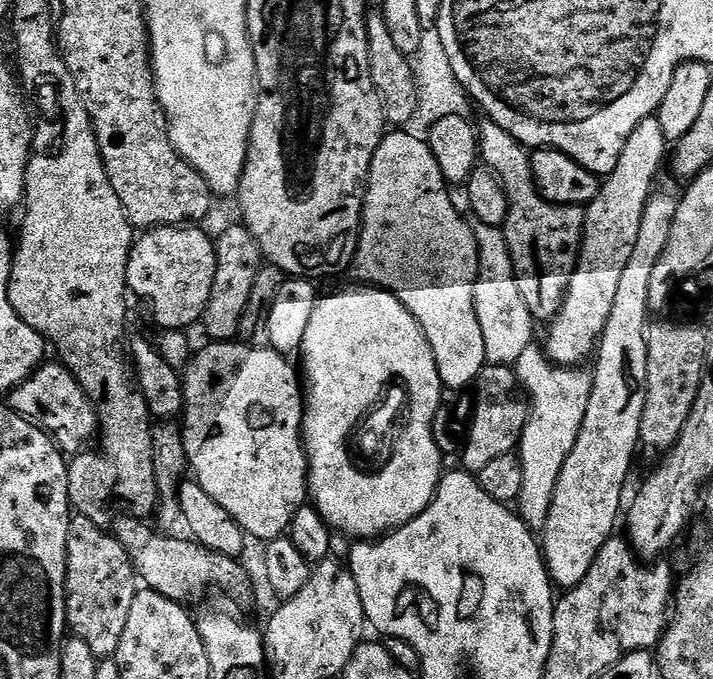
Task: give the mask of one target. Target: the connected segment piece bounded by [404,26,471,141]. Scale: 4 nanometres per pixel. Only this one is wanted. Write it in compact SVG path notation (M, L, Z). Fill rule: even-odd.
M434 26L424 30L418 49L410 58L412 76L416 82L416 106L412 118L404 125L404 130L412 138L427 141L432 126L441 118L452 115L467 117L471 106L470 98L461 86L459 73L450 65L450 58L447 57L446 48L442 45L441 34Z

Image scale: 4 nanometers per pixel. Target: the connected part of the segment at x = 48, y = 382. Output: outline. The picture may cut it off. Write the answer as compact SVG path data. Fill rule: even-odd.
M59 362L43 363L34 373L13 388L7 397L8 407L19 416L24 416L46 433L65 457L79 456L89 447L88 439L93 439L98 424L95 408L85 396L82 386L70 374L68 368Z

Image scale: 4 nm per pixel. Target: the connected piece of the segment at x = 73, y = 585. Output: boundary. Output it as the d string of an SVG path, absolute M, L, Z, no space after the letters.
M76 514L69 519L68 533L66 534L66 566L68 567L68 573L64 579L64 601L66 602L66 610L68 611L68 628L71 635L82 638L82 642L86 642L86 646L90 646L90 650L98 658L112 658L115 657L118 650L118 642L122 642L122 630L126 630L126 618L130 618L130 605L134 602L138 591L138 577L135 568L133 568L130 562L130 558L126 554L126 550L122 546L122 542L118 542L111 531L104 531L108 530L105 530L101 525L96 524L85 516Z

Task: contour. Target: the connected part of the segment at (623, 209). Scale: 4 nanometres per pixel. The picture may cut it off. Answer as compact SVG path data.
M656 115L638 122L638 126L634 126L634 134L630 134L630 138L626 138L626 146L622 146L618 166L614 166L612 173L601 183L600 193L594 197L591 204L587 205L584 213L584 239L580 242L576 269L572 272L568 293L564 296L560 312L547 325L548 337L542 340L544 355L553 364L559 364L562 368L580 366L585 363L584 359L587 356L589 359L595 353L600 335L603 334L606 322L610 318L610 310L614 307L622 270L626 270L626 264L630 262L630 254L634 254L634 242L638 242L638 226L642 226L642 214L646 210L646 202L657 187L656 175L659 174L663 164L665 167L669 152L670 141L662 134L662 126Z

